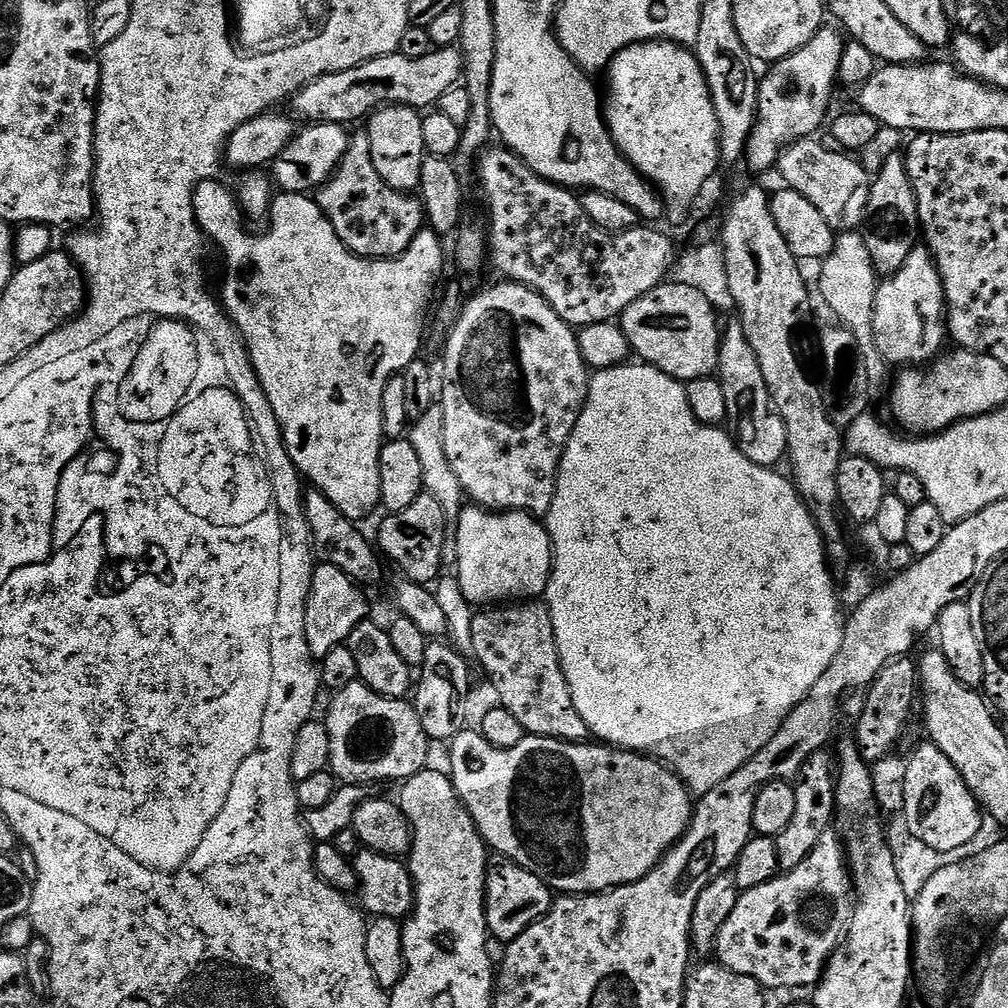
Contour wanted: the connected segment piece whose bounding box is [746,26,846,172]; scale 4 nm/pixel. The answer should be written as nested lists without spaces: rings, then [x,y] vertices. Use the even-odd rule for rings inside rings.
[[[821,27],[806,46],[799,48],[784,60],[771,65],[772,73],[759,81],[760,97],[756,107],[756,124],[748,139],[746,165],[752,172],[775,169],[785,148],[817,135],[820,127],[825,127],[829,119],[828,103],[832,91],[838,88],[840,63],[844,54],[846,40],[835,27]]]

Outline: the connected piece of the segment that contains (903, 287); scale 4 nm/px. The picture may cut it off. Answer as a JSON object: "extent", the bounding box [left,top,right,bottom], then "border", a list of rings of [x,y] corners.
{"extent":[874,246,946,366],"border":[[[917,246],[902,270],[879,281],[874,298],[874,342],[889,365],[924,366],[945,351],[944,340],[946,344],[946,301],[940,272],[927,247]]]}

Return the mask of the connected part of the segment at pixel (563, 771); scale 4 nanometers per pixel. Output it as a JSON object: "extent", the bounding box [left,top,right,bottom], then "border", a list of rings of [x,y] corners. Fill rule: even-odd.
{"extent":[450,730,694,894],"border":[[[465,730],[463,732],[459,732],[459,734],[451,740],[450,748],[452,748],[452,768],[450,767],[452,785],[455,786],[456,793],[460,795],[460,802],[464,805],[464,809],[471,814],[472,821],[476,824],[476,829],[480,831],[480,836],[484,840],[484,843],[488,845],[489,849],[491,849],[493,853],[501,852],[501,854],[504,855],[501,857],[503,857],[505,861],[513,864],[520,864],[526,870],[533,872],[539,880],[543,880],[549,888],[560,894],[603,894],[613,888],[621,888],[623,884],[633,884],[634,882],[638,882],[646,874],[653,872],[656,865],[663,860],[664,855],[666,855],[679,840],[684,839],[684,834],[687,832],[689,824],[692,823],[692,815],[694,813],[694,800],[692,802],[692,799],[694,799],[694,796],[688,785],[685,784],[671,768],[661,763],[661,761],[653,757],[643,755],[639,752],[629,752],[623,748],[609,746],[603,742],[581,742],[575,744],[574,742],[566,742],[565,740],[555,740],[554,738],[542,738],[541,736],[530,735],[525,735],[524,740],[522,742],[518,742],[518,746],[514,746],[510,750],[498,750],[494,746],[490,746],[490,742],[486,742],[486,738],[480,735],[479,731],[476,730]]]}

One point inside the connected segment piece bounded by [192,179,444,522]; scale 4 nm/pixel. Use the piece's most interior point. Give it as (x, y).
(326, 331)

